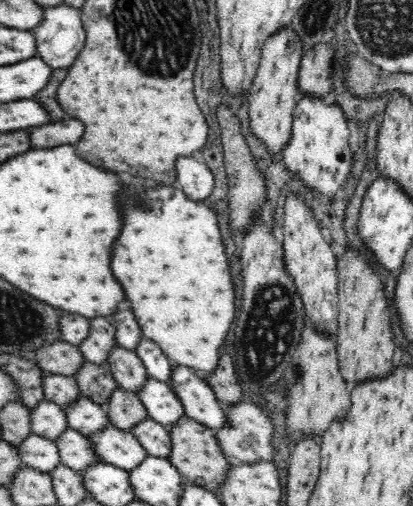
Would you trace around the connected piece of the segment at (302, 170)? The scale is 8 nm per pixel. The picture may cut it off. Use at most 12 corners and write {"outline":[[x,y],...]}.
{"outline":[[304,94],[281,151],[286,168],[333,199],[351,175],[348,119]]}

